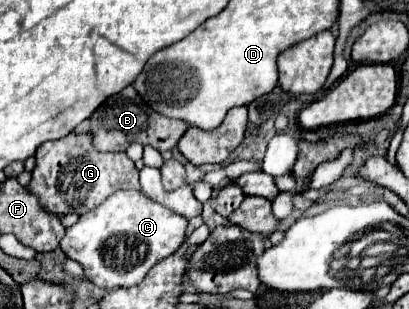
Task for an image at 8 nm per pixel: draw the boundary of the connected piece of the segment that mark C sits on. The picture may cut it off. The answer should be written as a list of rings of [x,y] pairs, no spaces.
[[[118,190],[98,208],[80,216],[60,242],[64,254],[82,264],[86,278],[100,288],[134,286],[142,282],[154,262],[174,254],[186,240],[188,220],[174,210],[152,202],[138,190]]]

